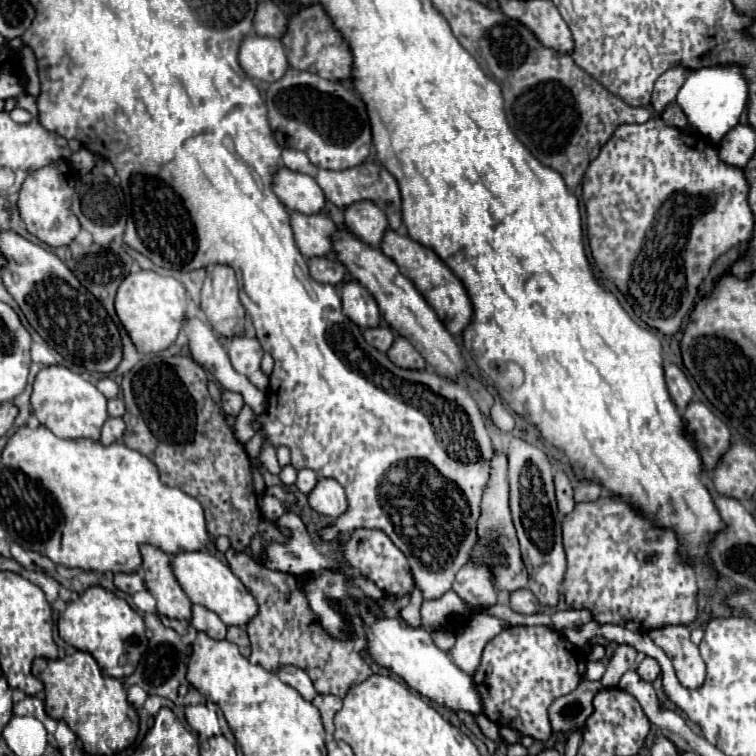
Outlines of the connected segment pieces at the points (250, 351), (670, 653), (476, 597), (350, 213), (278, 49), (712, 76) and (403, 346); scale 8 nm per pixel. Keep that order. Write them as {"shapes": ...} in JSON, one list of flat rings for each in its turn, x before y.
{"shapes":[[[246,332,240,336,234,336,228,346,228,356,230,356,234,370,248,376,254,386,262,390,268,386,268,376,264,376,260,370,262,348,256,338,246,336]],[[664,626,660,630,650,630,648,636,672,660,676,676,684,688,696,690,704,684,706,666,698,646,690,642,690,630,686,626]],[[466,564,455,578,453,590,470,604,494,604,498,594,492,586,492,574,486,566]],[[370,200,354,202,346,208,346,226,364,242,378,248,382,234,388,228,386,214]],[[250,34,240,46,240,66,250,78,272,84,286,74,288,60,280,40]],[[716,64,692,70,676,96,678,106,688,116,690,128,702,132,712,142,720,142,726,136,726,132,738,124,746,100,748,100,748,80,740,64]],[[404,336,394,338,386,356,390,358,390,362,394,362,400,368,412,368,412,370,424,370,426,368,422,354]]]}

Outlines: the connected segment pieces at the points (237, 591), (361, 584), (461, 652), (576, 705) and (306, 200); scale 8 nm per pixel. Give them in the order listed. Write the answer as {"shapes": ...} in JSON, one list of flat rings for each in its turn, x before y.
{"shapes":[[[208,550,180,552,180,554,172,556,170,566,172,566,172,572,174,572,178,584,190,598,190,602,212,610,214,614,218,614,218,618,226,626,246,626,248,620,252,616,256,616,258,606,256,606,256,600,252,598,252,594,248,594,244,584,232,574,232,570,224,562,218,560,216,556,212,556]],[[352,576,352,584,354,586,358,586,366,596,370,596,370,598,376,598,376,600,380,600,380,598,384,598,386,594,376,586,376,584,372,584,372,582,368,582,366,578,360,578,360,576]],[[476,614,468,620,466,632,462,636,456,638,456,646,452,650,452,660,458,668,462,668,466,674,474,674,478,664,480,664,480,656,484,646,504,628,508,626,506,622,494,618,494,616,486,616,486,614]],[[584,678,574,692,556,698,548,708,552,730,572,732,582,728,590,718,590,714,594,712,592,700,600,690,602,690,600,682,590,682]],[[286,166,278,168,278,172,274,174,272,192,290,210,302,214,316,214,324,210,324,192,316,184,316,180]]]}

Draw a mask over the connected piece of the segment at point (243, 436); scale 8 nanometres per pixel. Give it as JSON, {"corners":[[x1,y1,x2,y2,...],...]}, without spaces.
{"corners":[[244,406,244,410,236,416,236,424,234,424,236,436,238,436,238,440,244,442,244,444,254,436,254,430,252,430,252,420,254,420,254,416,256,416,256,414,254,414,248,406]]}

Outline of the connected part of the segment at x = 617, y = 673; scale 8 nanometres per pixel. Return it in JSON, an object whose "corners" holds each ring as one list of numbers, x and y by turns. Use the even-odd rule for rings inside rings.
{"corners":[[624,644,616,646,614,656,610,658,610,662,608,662,608,666,606,666,606,674,604,674,602,680,600,680,602,686,604,686,604,688,614,688,614,686,618,684,618,680,622,678,622,674,632,668,632,664,634,664,634,660,636,660,636,654,638,654,638,652,632,650,632,646,624,646]]}

